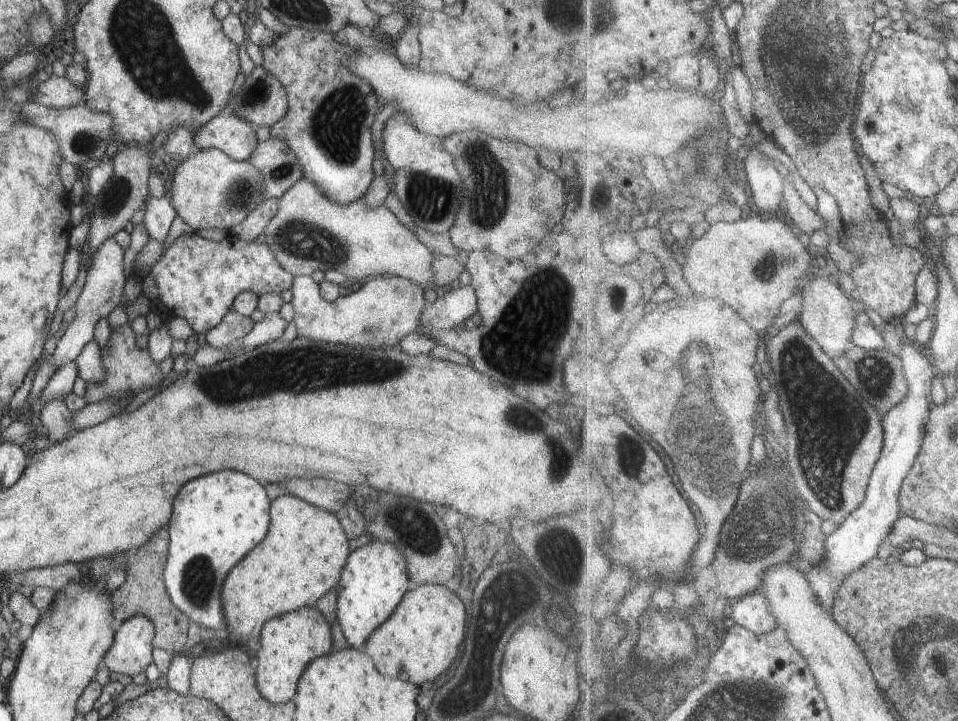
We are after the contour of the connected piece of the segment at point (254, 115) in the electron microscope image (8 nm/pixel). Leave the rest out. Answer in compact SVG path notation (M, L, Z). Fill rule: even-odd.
M262 65L254 66L249 76L238 78L232 97L233 108L225 106L220 114L237 115L249 121L255 128L270 127L288 109L287 92L282 81L277 80Z

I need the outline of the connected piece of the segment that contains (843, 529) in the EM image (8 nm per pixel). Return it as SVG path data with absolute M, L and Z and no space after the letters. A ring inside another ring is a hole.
M906 342L902 345L900 354L905 376L910 386L908 397L894 406L883 418L885 433L884 447L879 462L874 466L866 497L863 504L854 510L847 520L830 535L826 536L824 547L828 557L819 565L807 570L807 578L811 580L813 592L825 610L832 610L836 596L844 580L854 571L872 561L879 546L887 542L896 530L896 522L900 520L900 490L905 479L910 475L916 458L922 449L926 437L926 426L930 419L932 402L931 380L935 377L933 366L929 364L924 352L915 350Z

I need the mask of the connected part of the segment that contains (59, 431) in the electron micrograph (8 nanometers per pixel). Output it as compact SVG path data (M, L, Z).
M63 400L45 401L40 409L40 422L48 430L47 438L51 444L68 437L71 412L65 407Z

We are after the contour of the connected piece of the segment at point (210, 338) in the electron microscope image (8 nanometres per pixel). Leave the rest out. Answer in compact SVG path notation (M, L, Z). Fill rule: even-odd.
M229 309L213 328L203 334L201 340L211 348L222 349L231 341L245 336L254 324L250 317L244 317Z

